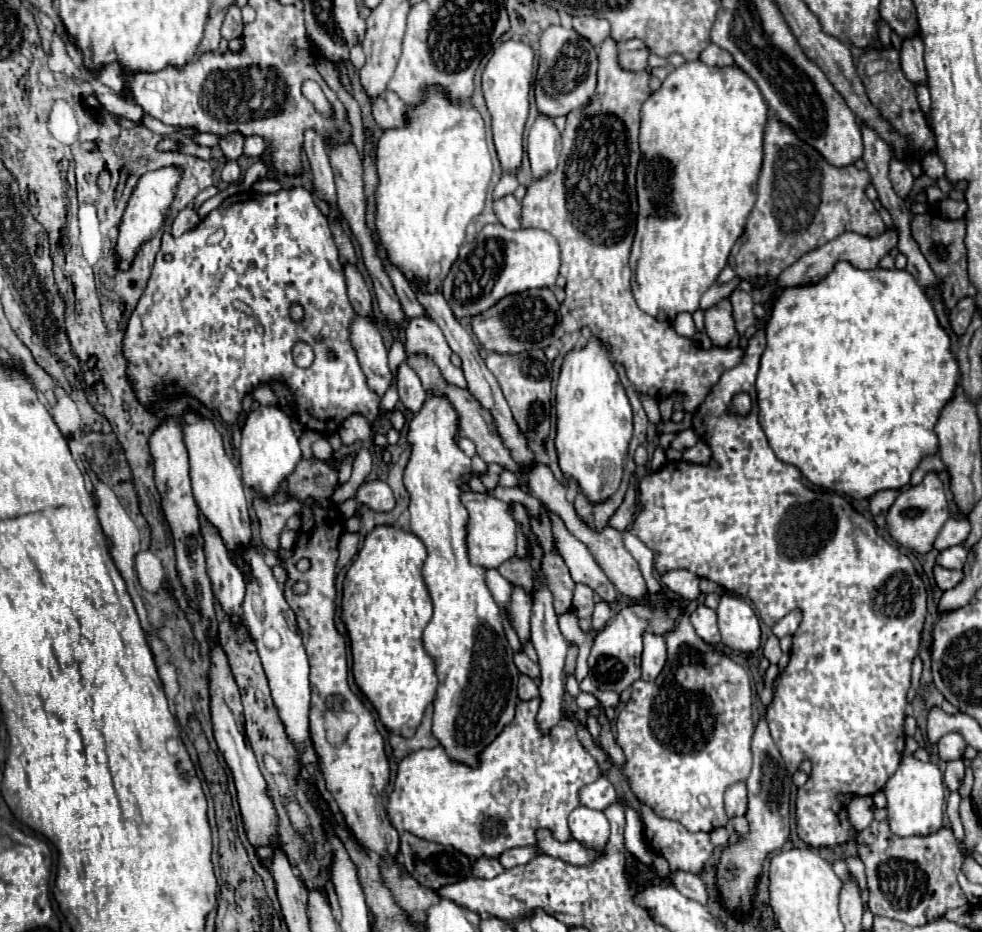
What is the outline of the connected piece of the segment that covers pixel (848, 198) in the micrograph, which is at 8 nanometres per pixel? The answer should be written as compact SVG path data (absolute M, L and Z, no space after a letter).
M770 112L764 134L764 164L756 188L758 200L728 260L734 272L752 282L754 288L764 288L798 258L844 232L876 238L886 230L880 214L874 214L874 204L864 194L870 174L856 166L836 168L828 164L812 146L802 144L786 124L772 120L772 116Z

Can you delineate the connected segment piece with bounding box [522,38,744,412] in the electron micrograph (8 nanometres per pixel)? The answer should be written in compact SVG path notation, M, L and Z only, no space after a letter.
M612 38L604 40L598 52L598 86L592 100L572 110L566 118L566 130L562 134L562 154L558 170L546 178L532 182L522 200L522 228L542 228L550 232L560 246L560 274L566 278L566 298L564 306L578 320L580 328L590 328L590 332L610 344L612 356L626 368L626 376L636 386L636 390L650 398L666 398L680 394L684 412L694 412L720 376L734 368L742 356L742 348L722 348L712 346L710 350L694 344L692 338L678 336L672 322L656 320L654 316L642 312L632 296L630 278L632 270L628 266L628 256L636 230L636 166L640 158L638 150L638 126L640 108L650 96L648 74L646 72L626 72L616 62L616 42Z

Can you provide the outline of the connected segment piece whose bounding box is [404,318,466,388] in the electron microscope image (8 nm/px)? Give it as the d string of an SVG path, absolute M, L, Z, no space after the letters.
M412 318L404 330L404 336L406 336L404 348L408 356L414 352L428 354L438 364L438 368L442 370L444 378L450 384L466 388L466 378L462 374L462 368L450 362L452 350L436 322L430 322L428 318Z

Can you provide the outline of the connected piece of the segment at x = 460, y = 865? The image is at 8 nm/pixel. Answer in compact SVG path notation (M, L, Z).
M410 832L400 834L398 862L406 866L406 870L410 872L410 876L414 880L418 880L424 888L430 888L430 890L438 890L446 884L454 884L454 882L460 882L460 880L472 876L472 862L470 862L468 856L460 854L452 846L442 846L438 842L428 842L428 840L422 840L422 838L418 838Z

